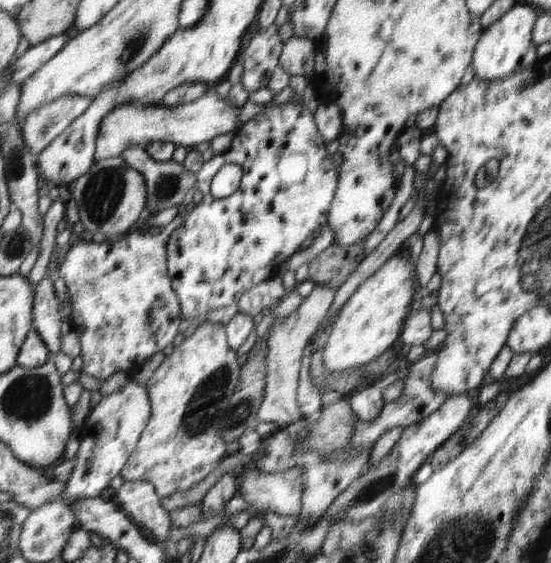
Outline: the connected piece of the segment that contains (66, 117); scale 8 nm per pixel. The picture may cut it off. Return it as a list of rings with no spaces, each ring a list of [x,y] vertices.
[[[63,94],[60,98],[30,111],[24,117],[24,122],[21,125],[22,137],[24,142],[30,147],[30,153],[38,156],[51,141],[75,121],[78,115],[81,115],[89,107],[92,99],[93,97],[90,95]]]

